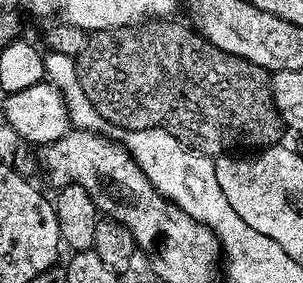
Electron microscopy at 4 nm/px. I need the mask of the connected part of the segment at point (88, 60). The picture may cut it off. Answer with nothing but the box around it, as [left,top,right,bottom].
[76,21,286,157]

